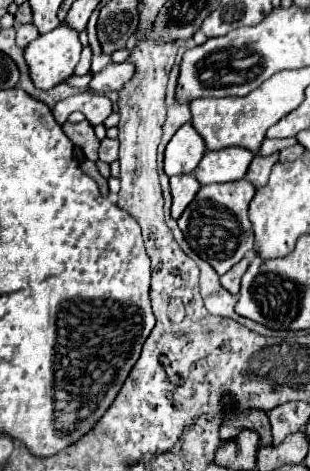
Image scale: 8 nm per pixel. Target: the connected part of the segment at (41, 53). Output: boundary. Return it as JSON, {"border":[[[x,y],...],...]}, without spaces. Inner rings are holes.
{"border":[[[65,23],[31,41],[25,47],[25,61],[35,87],[51,89],[69,79],[79,63],[81,49],[79,33],[75,29],[67,29]]]}

